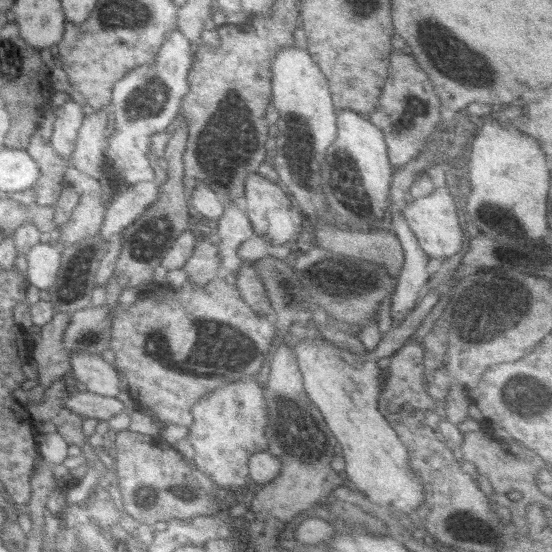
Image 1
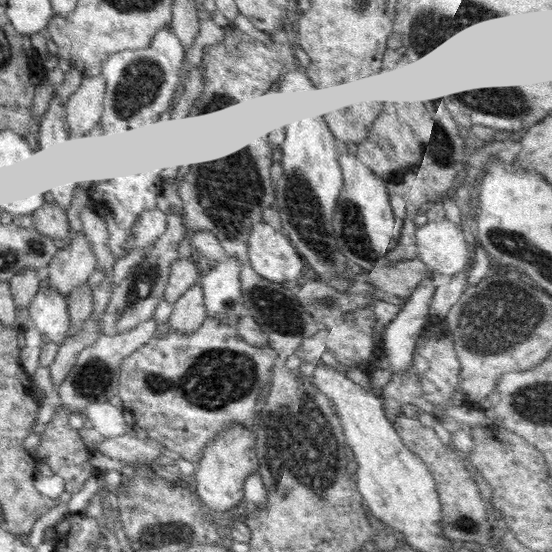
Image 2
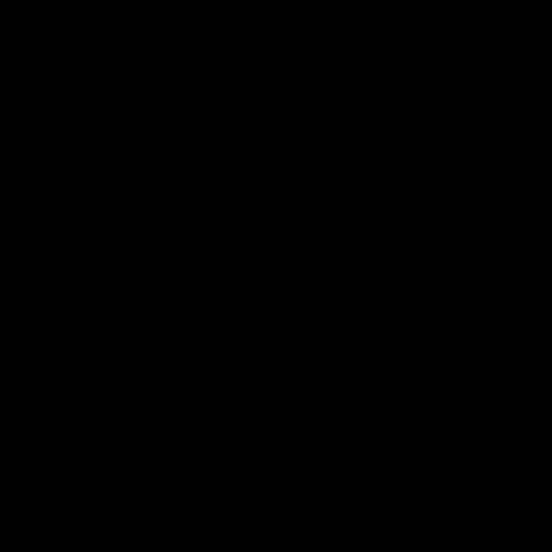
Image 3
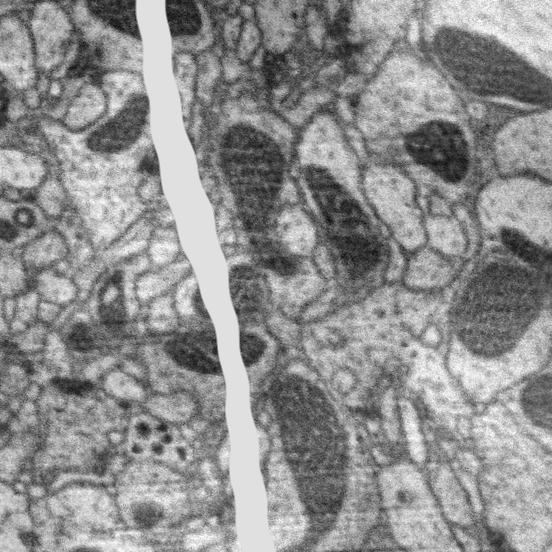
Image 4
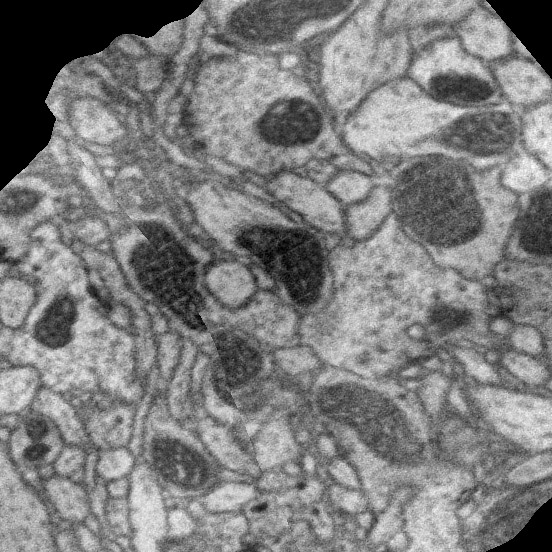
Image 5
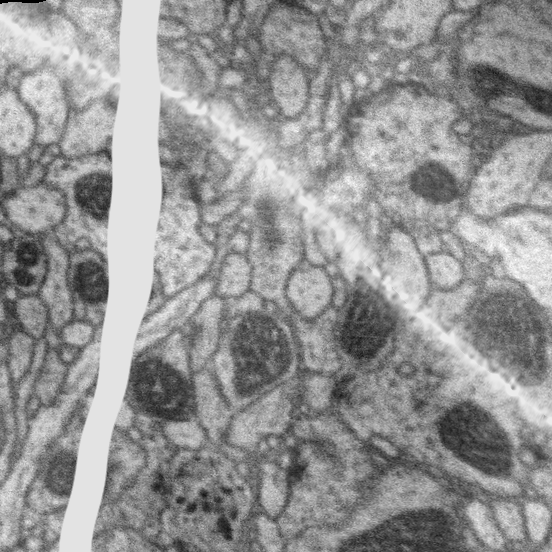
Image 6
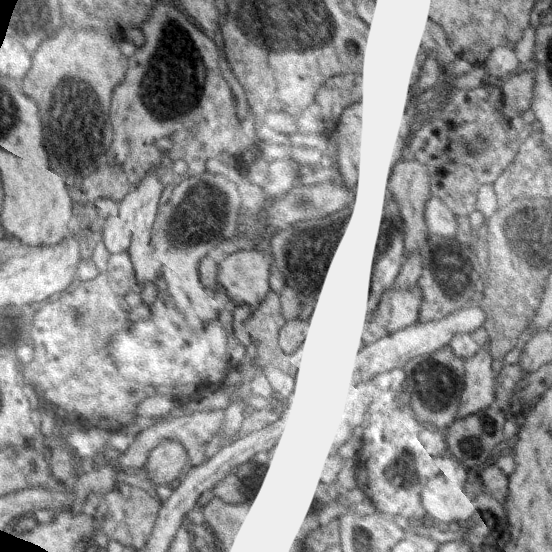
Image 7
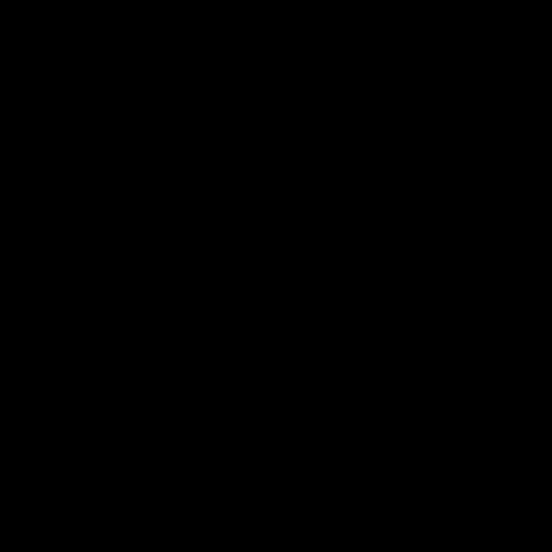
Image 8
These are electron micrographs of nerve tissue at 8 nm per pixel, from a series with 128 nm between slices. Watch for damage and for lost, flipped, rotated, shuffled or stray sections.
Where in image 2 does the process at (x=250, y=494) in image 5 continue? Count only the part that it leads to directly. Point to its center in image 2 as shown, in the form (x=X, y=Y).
(x=109, y=422)

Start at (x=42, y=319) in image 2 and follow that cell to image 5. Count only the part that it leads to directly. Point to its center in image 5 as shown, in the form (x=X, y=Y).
(x=112, y=464)

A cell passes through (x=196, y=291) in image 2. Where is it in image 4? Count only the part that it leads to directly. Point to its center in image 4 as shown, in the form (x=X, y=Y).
(x=163, y=319)

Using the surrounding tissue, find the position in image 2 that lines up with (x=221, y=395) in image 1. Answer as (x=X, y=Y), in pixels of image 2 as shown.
(x=220, y=426)

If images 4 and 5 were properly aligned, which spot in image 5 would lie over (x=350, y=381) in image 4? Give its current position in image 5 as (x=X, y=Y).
(x=367, y=351)

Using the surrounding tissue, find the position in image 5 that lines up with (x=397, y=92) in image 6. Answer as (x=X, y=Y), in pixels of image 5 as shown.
(x=206, y=77)

